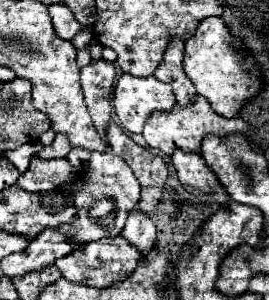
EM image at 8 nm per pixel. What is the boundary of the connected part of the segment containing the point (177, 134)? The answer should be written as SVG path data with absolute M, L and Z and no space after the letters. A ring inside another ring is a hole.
M196 95L194 103L190 103L186 107L180 107L176 103L170 111L154 111L152 117L146 119L142 135L150 147L154 147L166 155L172 155L174 149L200 151L200 141L202 141L204 133L236 133L236 129L240 129L240 133L244 133L246 137L250 135L248 129L244 129L244 121L240 121L240 117L226 119L212 111L208 99L204 99L202 95Z

